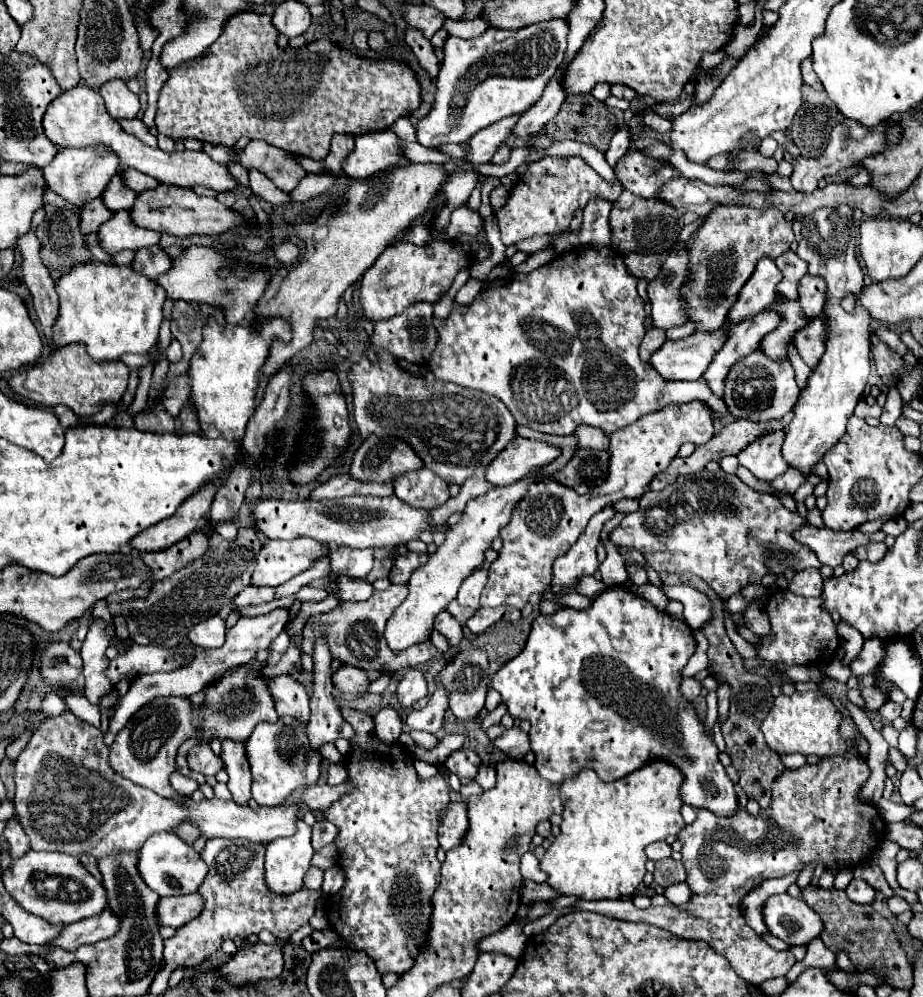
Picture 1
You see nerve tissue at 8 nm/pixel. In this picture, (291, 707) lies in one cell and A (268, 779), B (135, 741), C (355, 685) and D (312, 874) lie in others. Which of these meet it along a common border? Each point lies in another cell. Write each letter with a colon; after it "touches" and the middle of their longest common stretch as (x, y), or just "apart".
A: touches (294, 717)
B: touches (271, 697)
C: apart
D: apart

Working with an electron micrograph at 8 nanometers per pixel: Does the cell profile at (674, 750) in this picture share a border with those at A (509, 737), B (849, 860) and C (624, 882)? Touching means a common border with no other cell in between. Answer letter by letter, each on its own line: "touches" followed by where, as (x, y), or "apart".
A: touches (529, 742)
B: touches (717, 814)
C: touches (631, 773)

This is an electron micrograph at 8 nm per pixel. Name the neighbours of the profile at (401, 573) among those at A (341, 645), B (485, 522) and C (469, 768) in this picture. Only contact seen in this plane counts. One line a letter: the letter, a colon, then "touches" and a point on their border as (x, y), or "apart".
A: touches (399, 583)
B: touches (416, 568)
C: apart

